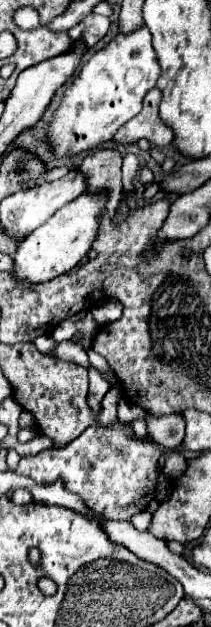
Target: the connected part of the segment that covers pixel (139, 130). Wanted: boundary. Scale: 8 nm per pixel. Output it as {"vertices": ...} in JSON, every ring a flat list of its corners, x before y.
{"vertices":[[152,89,144,99,144,109,140,111,140,115,136,115,132,121,120,127,112,137,112,141,114,143,126,141,126,145,130,145,130,143,138,143,140,139,148,139,158,147,170,145,174,135,172,135,172,129,160,121,158,103,160,103,160,91]]}

